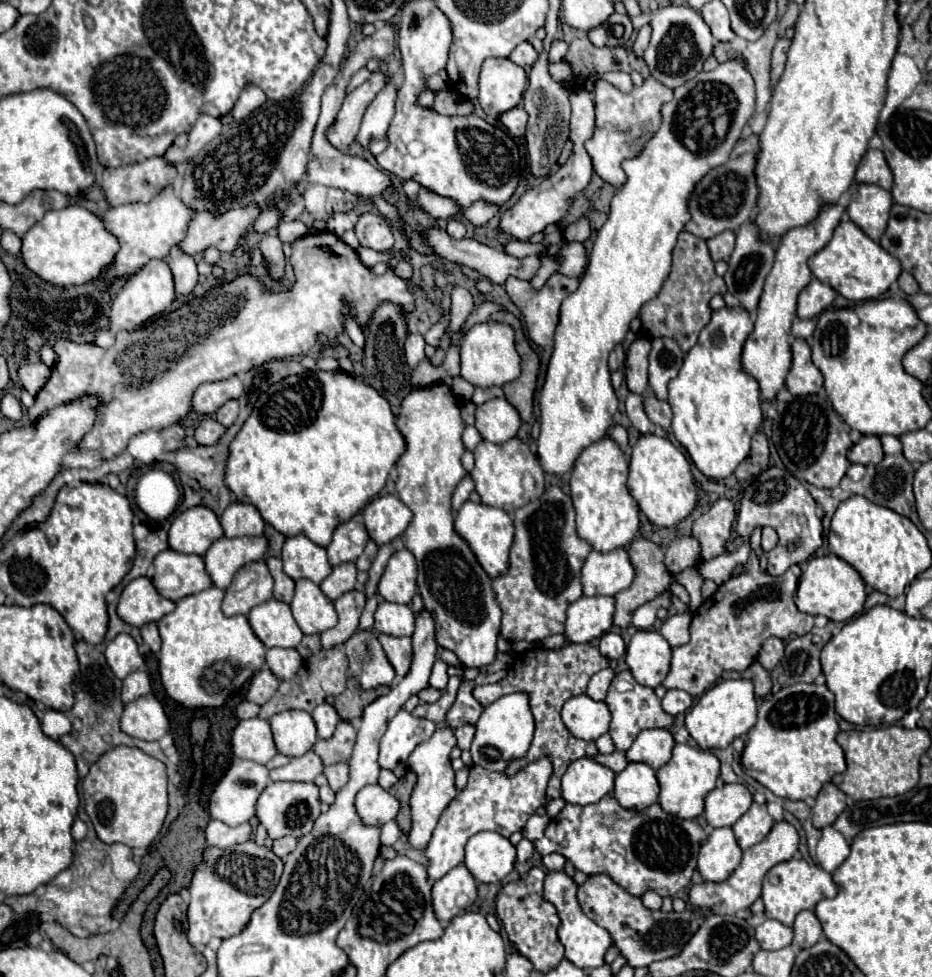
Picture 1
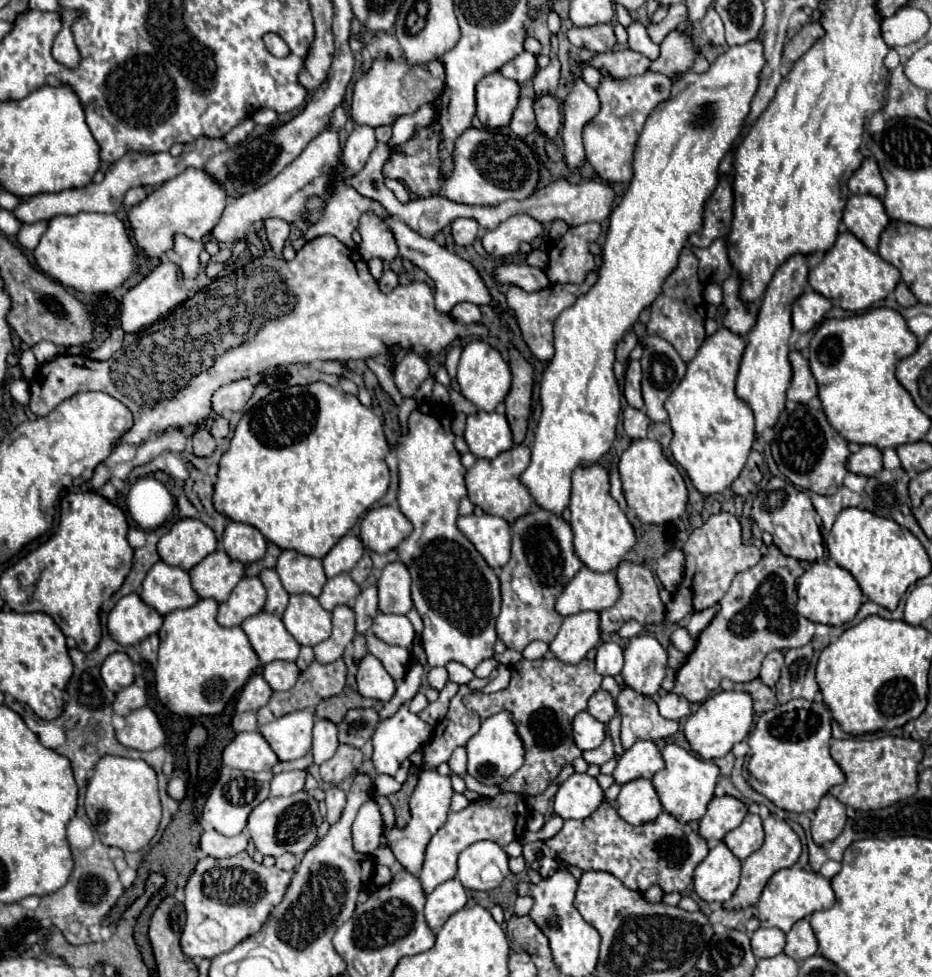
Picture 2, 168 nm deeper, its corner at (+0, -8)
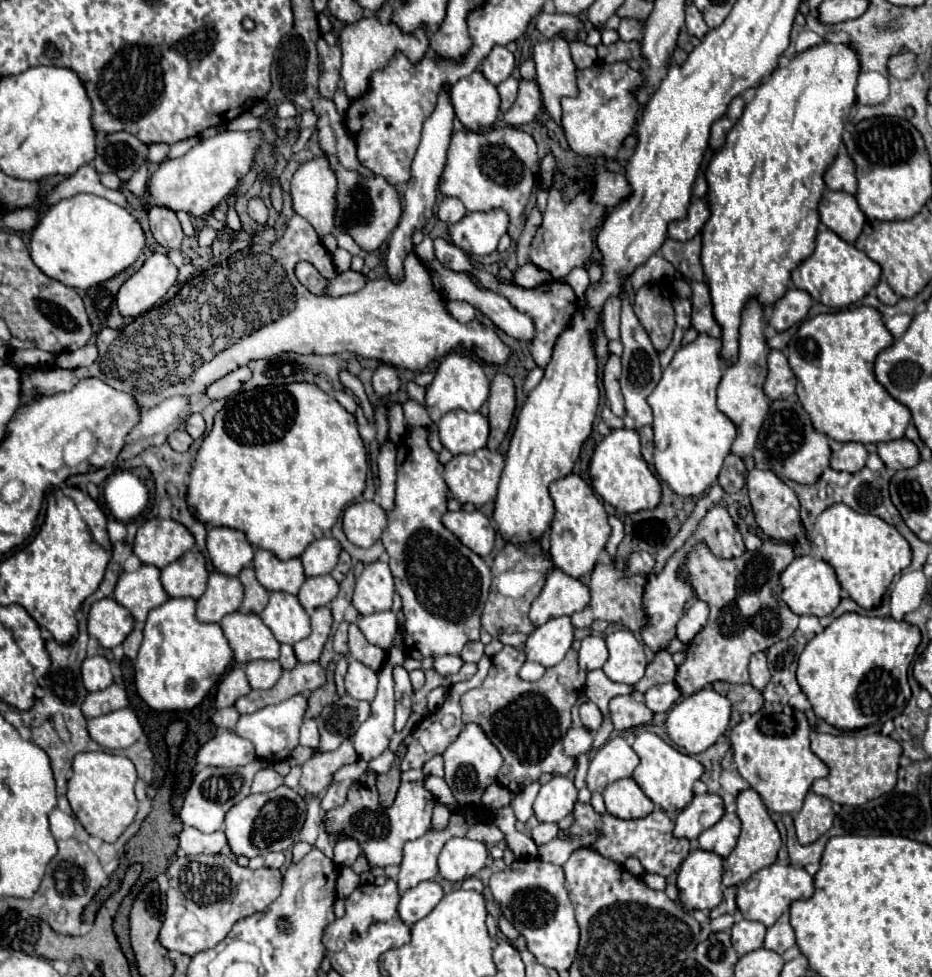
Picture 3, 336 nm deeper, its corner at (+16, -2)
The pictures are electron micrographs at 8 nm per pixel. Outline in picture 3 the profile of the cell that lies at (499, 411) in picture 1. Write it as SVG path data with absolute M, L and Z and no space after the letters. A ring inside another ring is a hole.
M462 409L446 413L440 423L440 441L452 453L474 453L486 447L488 441L488 419L480 413L468 413Z

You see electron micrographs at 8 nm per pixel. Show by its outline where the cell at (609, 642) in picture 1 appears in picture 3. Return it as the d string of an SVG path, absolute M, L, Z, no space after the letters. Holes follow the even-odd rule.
M588 635L586 639L582 639L582 647L578 653L580 653L580 669L582 671L600 669L608 659L608 649L600 635Z

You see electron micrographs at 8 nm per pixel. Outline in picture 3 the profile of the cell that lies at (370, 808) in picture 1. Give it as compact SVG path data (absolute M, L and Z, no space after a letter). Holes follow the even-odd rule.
M336 839L334 843L334 863L338 867L350 867L360 855L360 847L354 839Z

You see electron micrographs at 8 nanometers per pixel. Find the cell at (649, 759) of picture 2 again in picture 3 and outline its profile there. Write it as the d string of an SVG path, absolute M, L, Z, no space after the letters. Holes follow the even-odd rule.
M616 735L594 753L586 775L586 787L592 793L602 793L610 783L624 777L632 777L638 761L638 755L632 751L626 739Z

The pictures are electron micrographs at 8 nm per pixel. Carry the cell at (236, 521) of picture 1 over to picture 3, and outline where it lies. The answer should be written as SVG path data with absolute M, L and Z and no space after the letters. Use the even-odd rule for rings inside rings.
M210 527L206 537L206 549L214 569L222 575L236 577L244 567L252 565L254 549L246 541L246 535L230 527Z

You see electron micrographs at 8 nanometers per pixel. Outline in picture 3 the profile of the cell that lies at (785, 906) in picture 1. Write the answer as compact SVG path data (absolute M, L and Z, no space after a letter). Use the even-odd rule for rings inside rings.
M768 865L760 871L756 871L752 877L748 877L744 883L738 885L736 891L736 905L744 919L754 919L764 923L766 927L772 927L776 919L788 911L790 903L796 899L810 899L814 893L814 879L806 873L802 867L794 865Z

